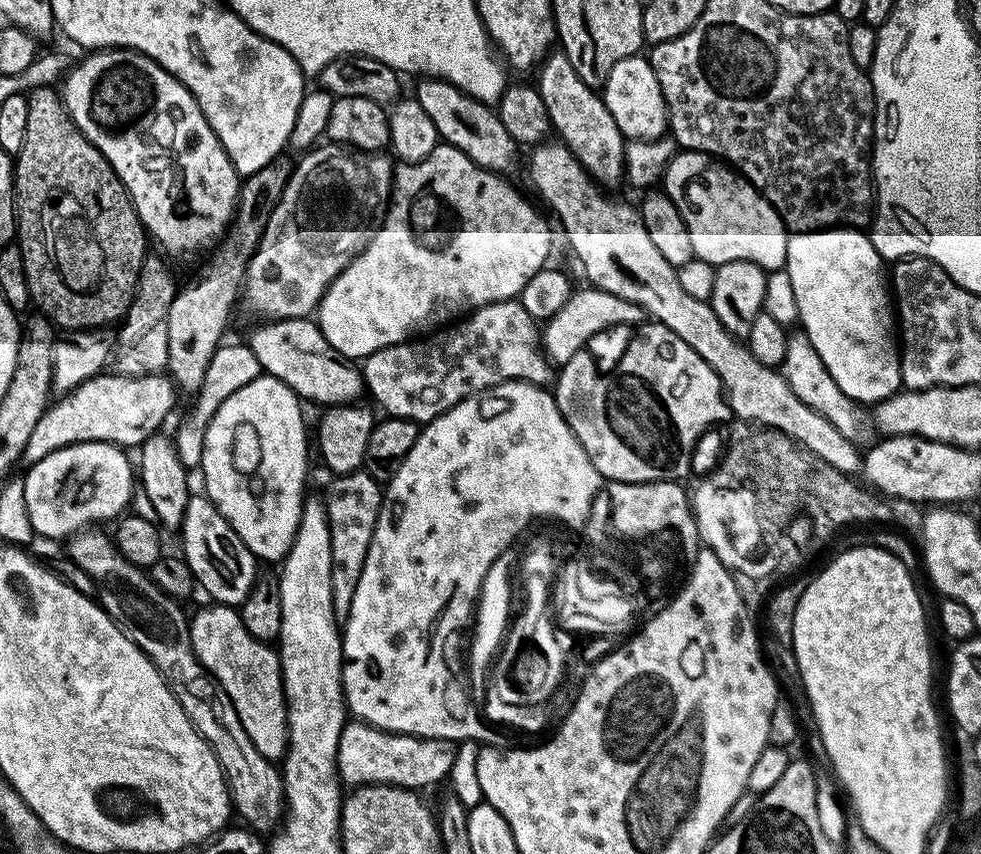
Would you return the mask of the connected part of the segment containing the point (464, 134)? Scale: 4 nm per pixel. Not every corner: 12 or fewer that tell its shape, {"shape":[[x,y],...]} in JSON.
{"shape":[[421,79],[414,97],[439,137],[508,174],[518,145],[460,88]]}

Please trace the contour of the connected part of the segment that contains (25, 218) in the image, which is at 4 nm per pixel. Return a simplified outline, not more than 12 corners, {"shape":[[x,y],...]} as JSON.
{"shape":[[55,87],[14,156],[32,304],[60,330],[127,313],[144,223]]}

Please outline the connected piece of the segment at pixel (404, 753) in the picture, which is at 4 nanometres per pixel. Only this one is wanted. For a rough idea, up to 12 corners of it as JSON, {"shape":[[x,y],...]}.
{"shape":[[349,719],[336,771],[348,786],[447,781],[451,740]]}

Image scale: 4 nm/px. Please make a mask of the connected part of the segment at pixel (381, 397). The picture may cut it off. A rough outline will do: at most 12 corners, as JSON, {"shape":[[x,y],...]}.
{"shape":[[519,299],[364,357],[388,416],[438,418],[554,368]]}

